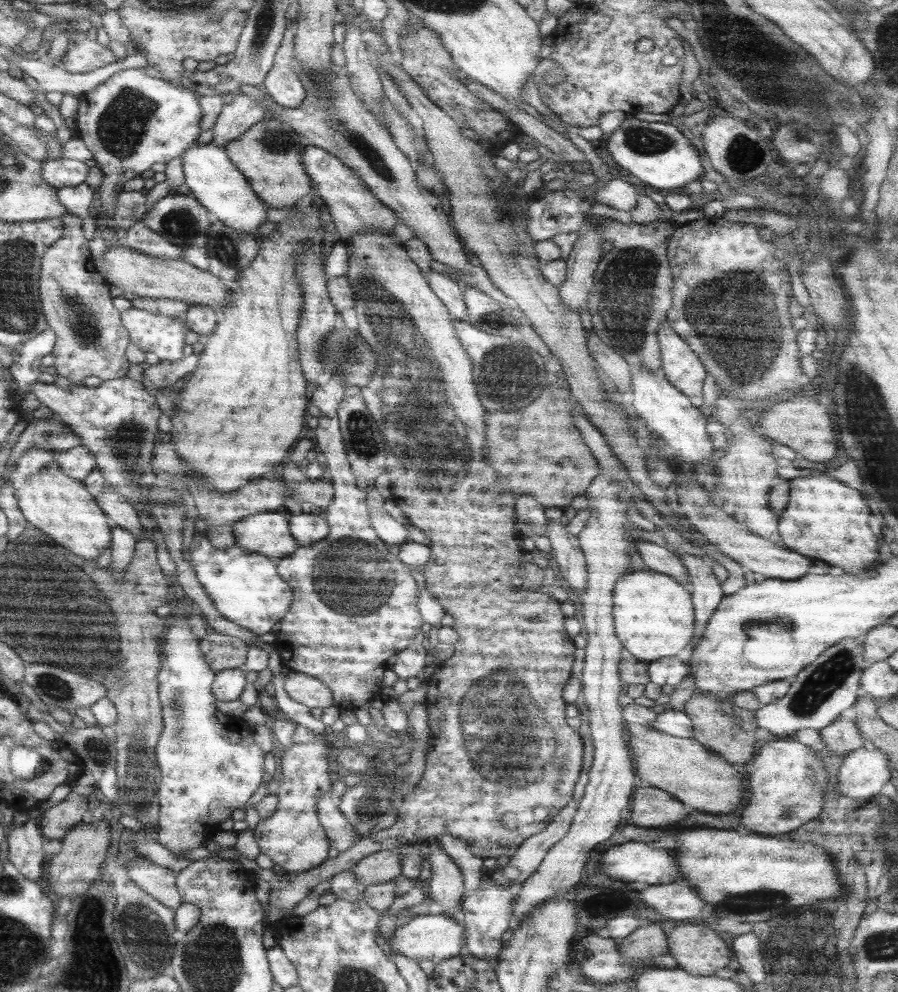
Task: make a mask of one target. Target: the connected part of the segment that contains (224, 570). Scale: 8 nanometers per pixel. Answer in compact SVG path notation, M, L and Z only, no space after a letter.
M206 533L204 536L196 534L189 550L192 559L188 562L224 620L257 636L268 634L276 622L280 622L292 602L293 588L276 572L277 565L274 566L267 556L250 552L237 544L228 549L218 549L210 544Z

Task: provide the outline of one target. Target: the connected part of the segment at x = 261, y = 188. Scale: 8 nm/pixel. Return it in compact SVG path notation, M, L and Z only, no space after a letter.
M278 119L257 122L240 139L226 145L230 162L246 177L252 190L270 209L293 208L296 200L309 194L312 181L301 161L301 151L308 146L304 136Z

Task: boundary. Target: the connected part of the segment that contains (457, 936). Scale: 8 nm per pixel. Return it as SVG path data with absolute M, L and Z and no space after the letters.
M415 915L407 923L396 926L389 943L393 953L419 963L424 960L438 965L444 960L460 956L463 925L460 919L452 919L448 915Z

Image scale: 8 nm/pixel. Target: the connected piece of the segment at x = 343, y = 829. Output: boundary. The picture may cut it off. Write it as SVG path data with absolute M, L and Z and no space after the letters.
M330 792L324 793L318 801L316 812L332 847L342 853L356 844L356 830L352 830L344 814L340 812L339 799L332 798Z

